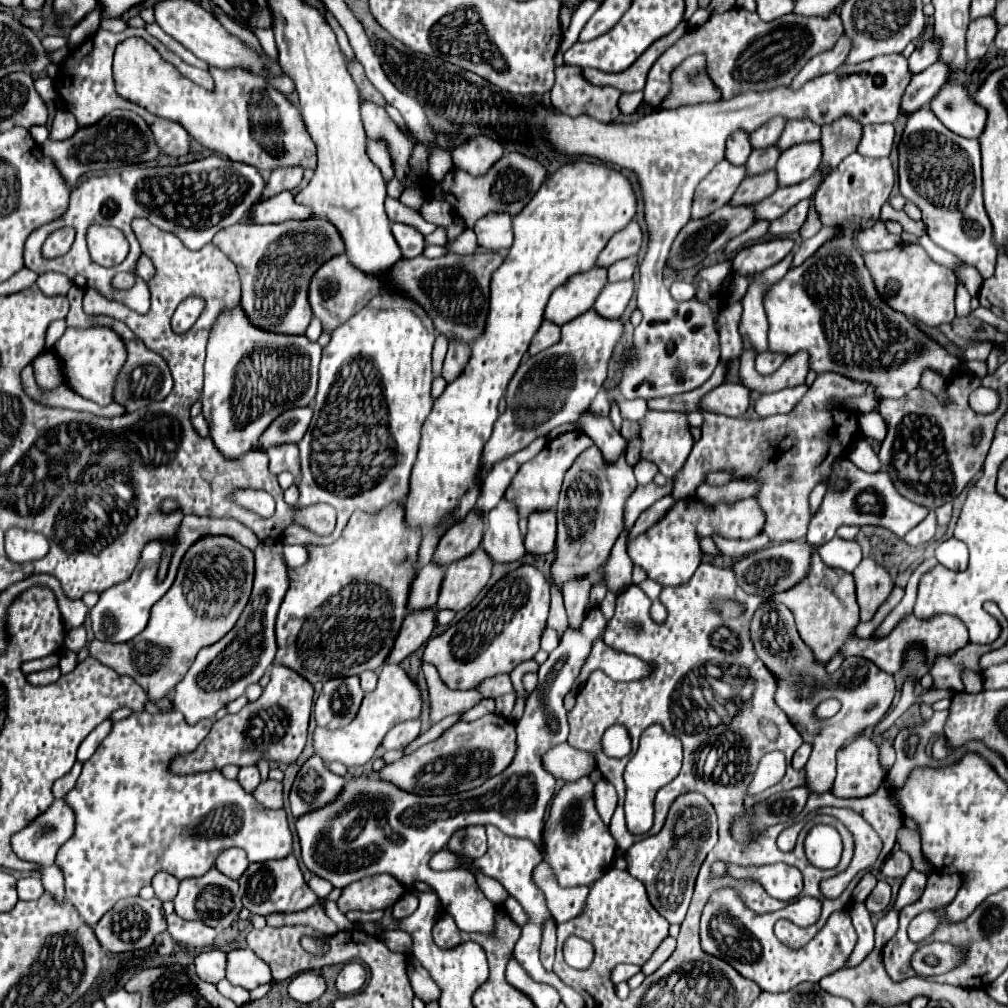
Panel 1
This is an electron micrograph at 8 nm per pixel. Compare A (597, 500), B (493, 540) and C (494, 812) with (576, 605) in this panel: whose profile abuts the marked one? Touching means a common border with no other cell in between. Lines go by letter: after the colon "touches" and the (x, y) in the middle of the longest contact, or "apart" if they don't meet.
A: touches (574, 578)
B: apart
C: touches (580, 622)

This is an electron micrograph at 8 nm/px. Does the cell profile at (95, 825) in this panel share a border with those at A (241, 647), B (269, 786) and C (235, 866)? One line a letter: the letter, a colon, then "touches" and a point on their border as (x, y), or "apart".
A: touches (188, 722)
B: touches (264, 806)
C: touches (232, 847)

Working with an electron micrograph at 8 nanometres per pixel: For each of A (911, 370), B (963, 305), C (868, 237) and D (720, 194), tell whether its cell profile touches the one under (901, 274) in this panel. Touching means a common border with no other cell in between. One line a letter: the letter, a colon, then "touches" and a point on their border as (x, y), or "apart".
A: touches (878, 292)
B: touches (954, 299)
C: touches (881, 249)
D: apart

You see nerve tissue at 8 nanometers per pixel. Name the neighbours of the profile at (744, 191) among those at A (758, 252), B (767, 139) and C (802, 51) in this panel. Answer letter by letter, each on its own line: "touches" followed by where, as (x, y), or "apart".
A: apart
B: apart
C: apart

